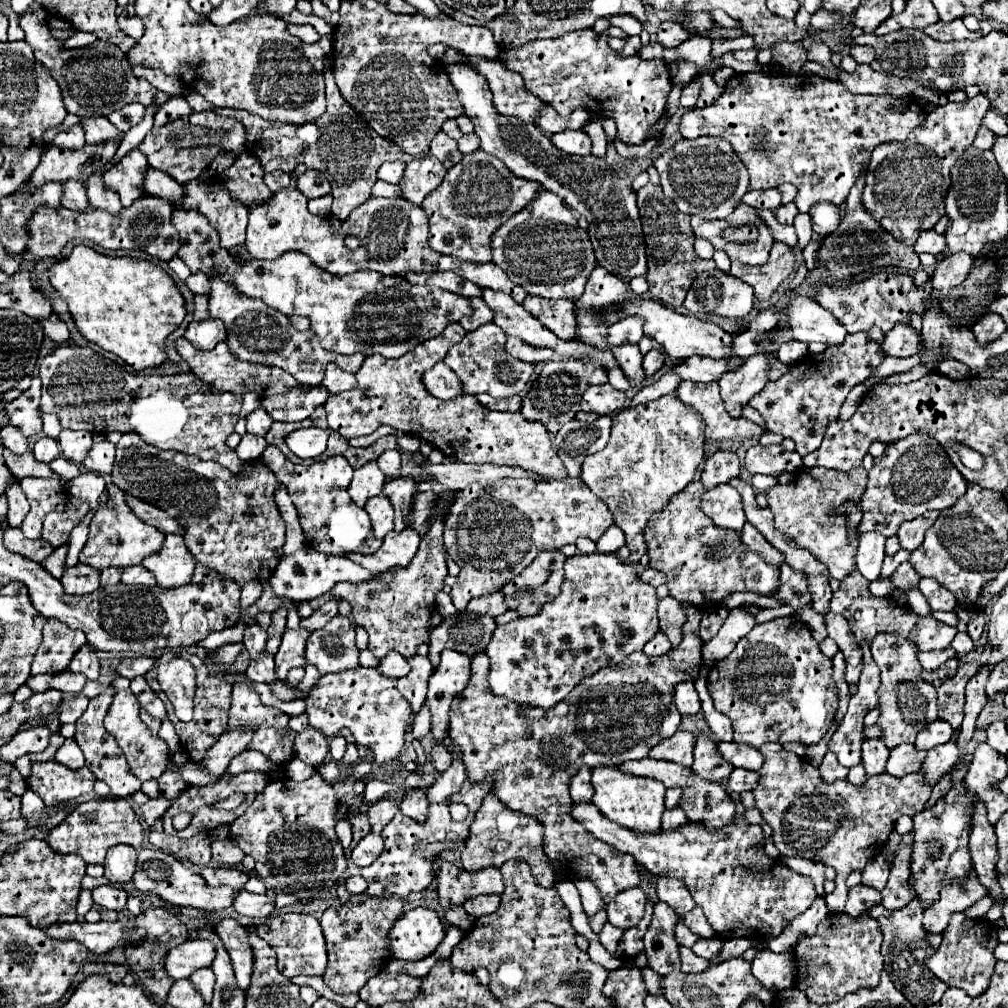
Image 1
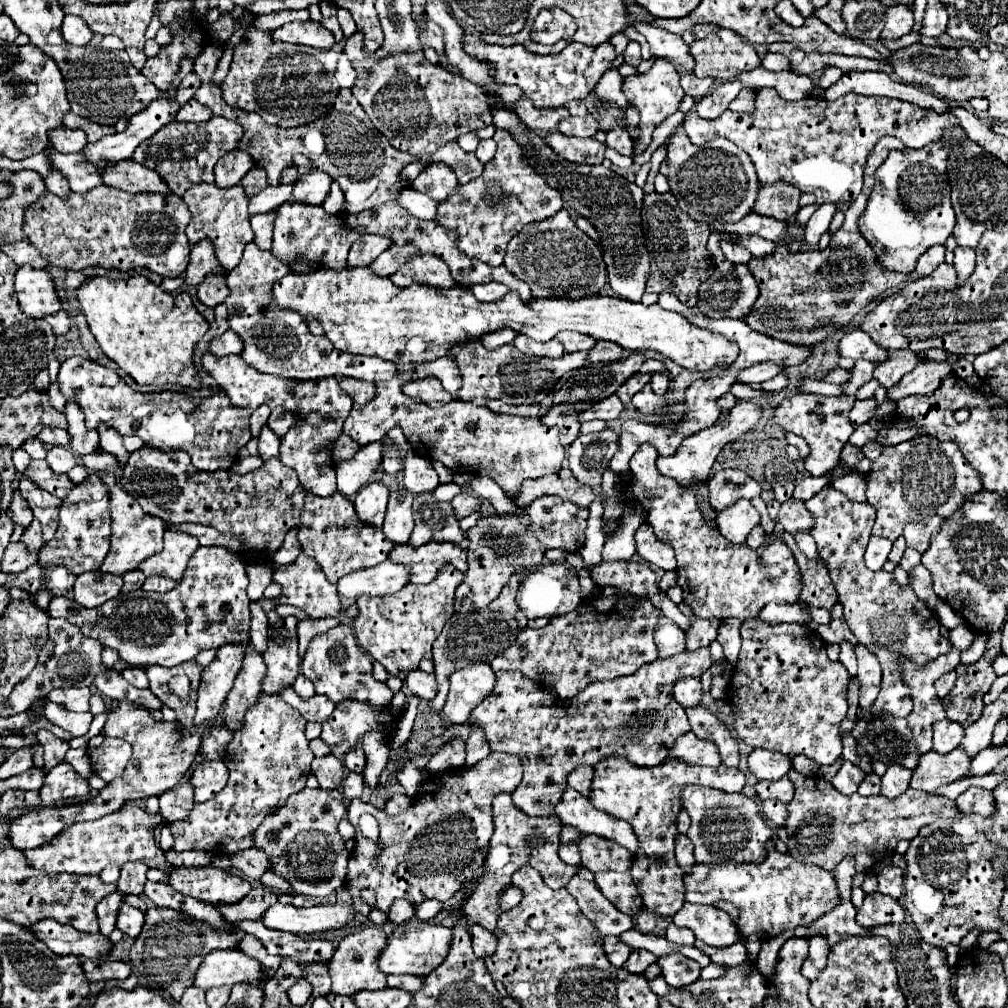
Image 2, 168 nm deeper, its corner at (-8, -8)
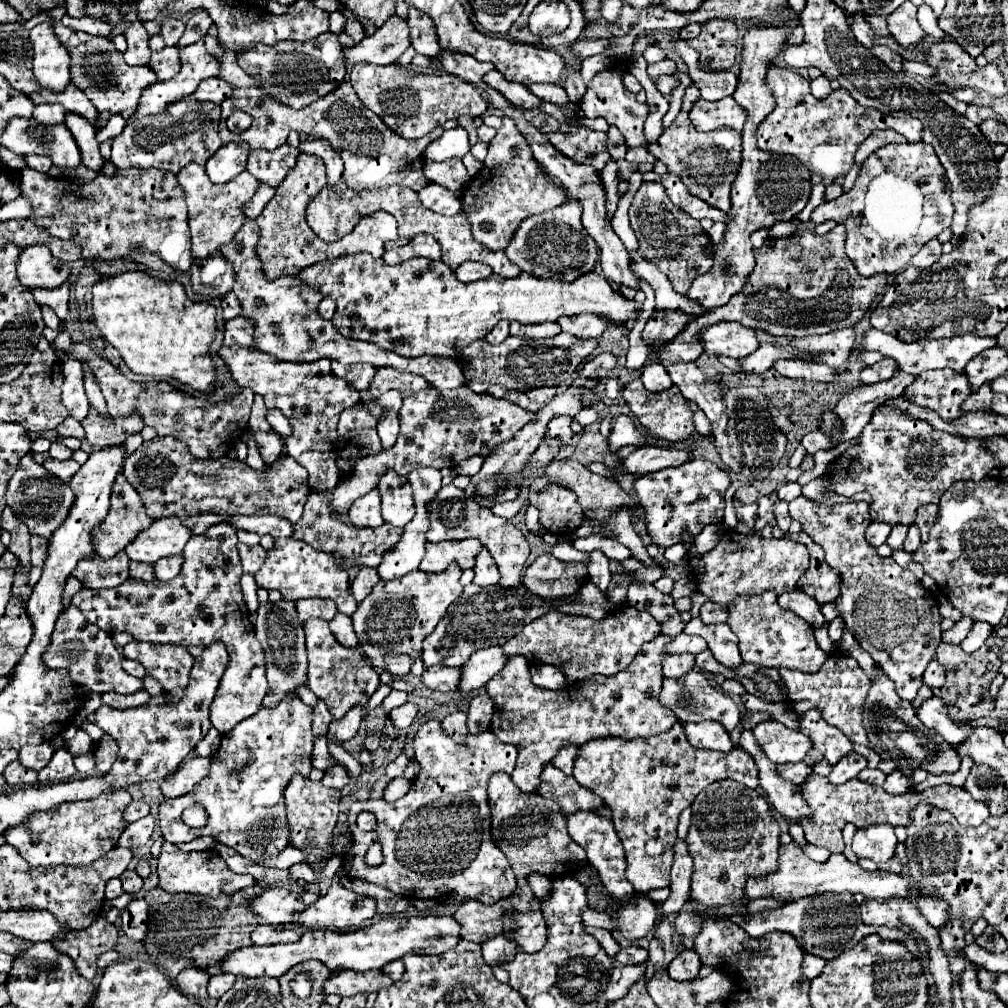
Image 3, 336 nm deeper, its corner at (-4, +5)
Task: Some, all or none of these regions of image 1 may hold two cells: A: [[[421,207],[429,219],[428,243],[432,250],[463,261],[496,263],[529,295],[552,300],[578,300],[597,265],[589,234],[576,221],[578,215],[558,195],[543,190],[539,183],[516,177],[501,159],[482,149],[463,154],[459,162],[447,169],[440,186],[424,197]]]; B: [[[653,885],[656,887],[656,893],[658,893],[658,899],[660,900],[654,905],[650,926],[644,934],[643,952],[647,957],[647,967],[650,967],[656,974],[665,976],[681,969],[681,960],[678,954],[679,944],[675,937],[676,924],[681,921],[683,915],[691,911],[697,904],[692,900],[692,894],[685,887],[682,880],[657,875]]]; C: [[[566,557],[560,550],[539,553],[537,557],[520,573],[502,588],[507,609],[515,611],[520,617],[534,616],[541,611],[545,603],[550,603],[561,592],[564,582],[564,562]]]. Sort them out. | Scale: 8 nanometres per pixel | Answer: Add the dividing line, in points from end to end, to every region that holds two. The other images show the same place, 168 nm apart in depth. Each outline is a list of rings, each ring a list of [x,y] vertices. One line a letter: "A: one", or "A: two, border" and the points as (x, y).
A: two, border (542, 190), (526, 206), (508, 218), (490, 236), (491, 261)
B: two, border (659, 901), (665, 902), (681, 917)
C: one

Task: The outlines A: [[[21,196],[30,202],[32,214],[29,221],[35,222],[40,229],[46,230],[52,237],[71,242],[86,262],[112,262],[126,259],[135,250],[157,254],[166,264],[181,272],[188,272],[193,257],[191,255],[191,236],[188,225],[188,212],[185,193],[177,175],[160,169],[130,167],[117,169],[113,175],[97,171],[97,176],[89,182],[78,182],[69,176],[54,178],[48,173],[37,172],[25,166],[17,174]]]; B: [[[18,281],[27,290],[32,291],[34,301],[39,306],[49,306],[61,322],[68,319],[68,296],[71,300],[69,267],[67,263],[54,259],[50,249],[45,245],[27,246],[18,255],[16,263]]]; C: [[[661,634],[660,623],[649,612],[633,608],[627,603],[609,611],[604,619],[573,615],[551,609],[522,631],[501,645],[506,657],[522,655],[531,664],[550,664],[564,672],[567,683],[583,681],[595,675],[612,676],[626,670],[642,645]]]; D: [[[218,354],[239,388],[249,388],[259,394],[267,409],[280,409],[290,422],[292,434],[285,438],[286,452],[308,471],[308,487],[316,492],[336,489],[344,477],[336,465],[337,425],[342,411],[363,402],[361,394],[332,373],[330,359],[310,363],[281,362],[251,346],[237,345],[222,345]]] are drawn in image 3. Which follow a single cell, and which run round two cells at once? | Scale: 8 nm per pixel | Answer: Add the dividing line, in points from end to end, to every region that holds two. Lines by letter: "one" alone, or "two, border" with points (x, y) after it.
A: one
B: two, border (68, 280), (54, 289), (36, 288), (31, 290)
C: one
D: one

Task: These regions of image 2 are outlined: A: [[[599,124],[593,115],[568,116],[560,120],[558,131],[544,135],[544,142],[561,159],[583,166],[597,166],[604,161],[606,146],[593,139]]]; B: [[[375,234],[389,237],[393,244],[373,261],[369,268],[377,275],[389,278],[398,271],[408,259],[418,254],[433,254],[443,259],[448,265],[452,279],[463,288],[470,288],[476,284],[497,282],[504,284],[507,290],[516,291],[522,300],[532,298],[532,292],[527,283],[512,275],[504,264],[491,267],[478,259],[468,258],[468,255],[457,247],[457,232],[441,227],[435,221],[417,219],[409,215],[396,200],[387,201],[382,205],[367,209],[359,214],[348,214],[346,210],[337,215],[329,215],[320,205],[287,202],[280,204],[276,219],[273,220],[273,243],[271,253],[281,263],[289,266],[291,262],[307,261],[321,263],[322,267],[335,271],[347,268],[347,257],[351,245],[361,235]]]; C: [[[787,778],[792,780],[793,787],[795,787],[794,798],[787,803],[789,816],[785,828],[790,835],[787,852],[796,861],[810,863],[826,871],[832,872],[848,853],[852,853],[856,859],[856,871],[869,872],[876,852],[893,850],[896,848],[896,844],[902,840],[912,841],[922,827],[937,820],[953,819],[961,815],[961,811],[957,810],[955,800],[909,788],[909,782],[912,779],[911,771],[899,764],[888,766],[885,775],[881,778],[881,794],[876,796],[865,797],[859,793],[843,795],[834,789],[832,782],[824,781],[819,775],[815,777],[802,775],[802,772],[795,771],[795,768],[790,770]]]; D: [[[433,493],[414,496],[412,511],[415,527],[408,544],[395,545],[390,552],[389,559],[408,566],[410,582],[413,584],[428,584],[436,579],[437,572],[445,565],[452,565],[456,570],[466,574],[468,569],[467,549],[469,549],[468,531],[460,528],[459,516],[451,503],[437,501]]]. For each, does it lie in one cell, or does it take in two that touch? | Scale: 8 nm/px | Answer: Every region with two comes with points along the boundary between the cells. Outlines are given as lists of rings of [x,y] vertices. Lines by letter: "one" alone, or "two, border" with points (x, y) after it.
A: two, border (557, 131), (568, 136), (592, 137)
B: one
C: two, border (909, 788), (896, 798), (889, 798), (881, 794)
D: two, border (408, 544), (417, 547), (433, 541), (452, 542), (466, 550)

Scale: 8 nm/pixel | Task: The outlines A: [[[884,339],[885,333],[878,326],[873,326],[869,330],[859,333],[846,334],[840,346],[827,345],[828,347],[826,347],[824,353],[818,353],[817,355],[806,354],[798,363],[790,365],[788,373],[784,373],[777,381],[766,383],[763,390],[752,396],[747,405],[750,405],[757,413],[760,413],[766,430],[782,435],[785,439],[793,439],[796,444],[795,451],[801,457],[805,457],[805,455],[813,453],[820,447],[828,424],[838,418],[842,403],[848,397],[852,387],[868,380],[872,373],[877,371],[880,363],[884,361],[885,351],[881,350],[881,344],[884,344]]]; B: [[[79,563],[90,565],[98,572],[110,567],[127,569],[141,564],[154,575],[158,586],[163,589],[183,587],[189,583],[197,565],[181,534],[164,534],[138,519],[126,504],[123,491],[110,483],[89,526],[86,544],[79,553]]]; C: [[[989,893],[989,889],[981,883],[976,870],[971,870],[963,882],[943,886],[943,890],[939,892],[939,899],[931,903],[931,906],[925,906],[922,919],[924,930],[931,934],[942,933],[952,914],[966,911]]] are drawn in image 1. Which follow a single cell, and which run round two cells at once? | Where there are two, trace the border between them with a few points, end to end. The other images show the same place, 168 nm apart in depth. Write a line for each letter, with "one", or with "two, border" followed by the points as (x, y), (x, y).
A: one
B: two, border (166, 534), (160, 550), (148, 555), (141, 563)
C: one

